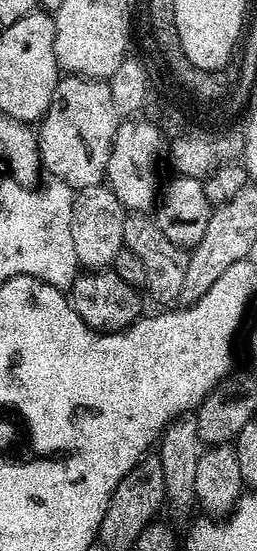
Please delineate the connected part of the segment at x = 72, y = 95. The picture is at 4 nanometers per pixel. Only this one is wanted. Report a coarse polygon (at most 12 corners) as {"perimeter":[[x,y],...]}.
{"perimeter":[[63,74],[36,127],[45,174],[99,186],[119,122],[109,82]]}

